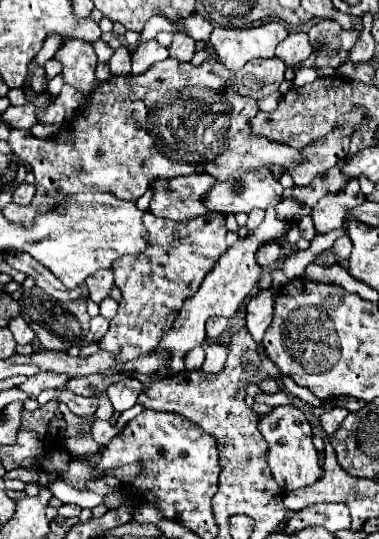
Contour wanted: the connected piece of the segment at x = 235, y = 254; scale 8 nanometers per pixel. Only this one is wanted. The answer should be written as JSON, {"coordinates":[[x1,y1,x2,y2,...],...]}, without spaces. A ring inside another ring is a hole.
{"coordinates":[[269,206,269,212,263,220,263,224,253,232,249,234,247,238,243,240,237,240,221,258,219,262,215,264,215,268,209,272,209,276,205,276,199,292,191,298,185,300,185,304,181,306,179,310,179,316,177,316,177,322,173,324,173,330,169,330,169,334,165,334,165,338,161,338,161,342,157,344,157,350,155,352,161,352,161,354,169,354,169,368,177,374,177,372,183,372,183,358,187,352,191,352,195,346,199,346,203,340,205,340,205,322,211,318,211,316,225,316,225,318,231,318,241,302,255,290,257,282,261,280,261,266,257,264,255,260,255,252,257,248,267,242,267,240,273,240,275,236,281,238,283,234,287,234,291,228,289,222,283,222,283,220,277,220,275,218,275,208]]}

